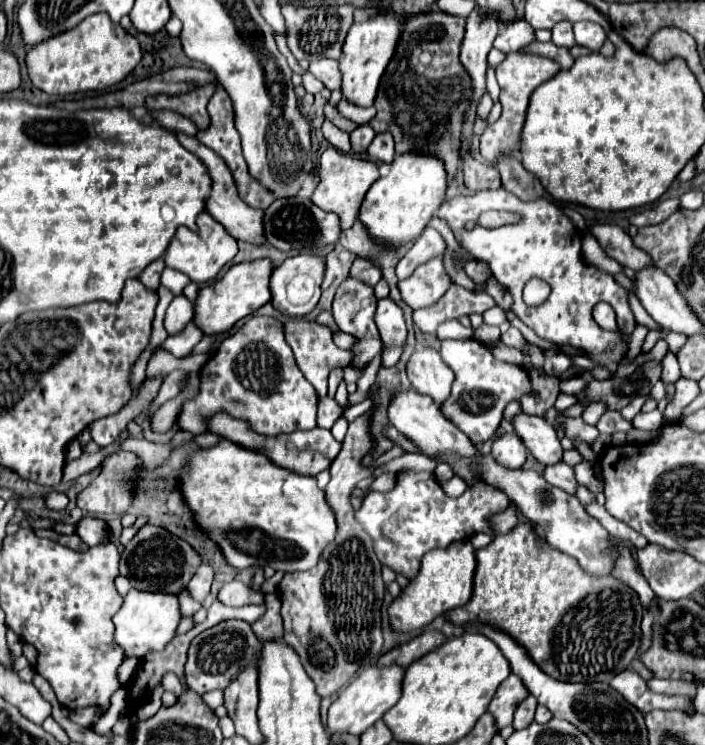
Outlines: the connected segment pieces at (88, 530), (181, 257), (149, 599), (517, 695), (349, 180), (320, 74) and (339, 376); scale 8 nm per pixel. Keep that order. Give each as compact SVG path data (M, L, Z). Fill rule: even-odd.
M82 518L76 524L76 534L88 544L88 546L98 546L108 540L108 528L106 522L100 518Z
M200 212L200 216L196 218L196 226L198 226L198 230L190 230L190 228L176 230L176 234L166 250L164 262L168 268L180 270L180 272L188 274L192 282L200 284L200 282L214 280L216 274L222 270L222 266L228 264L236 256L238 246L236 246L236 240L226 232L226 228L218 220L214 220L208 212Z
M130 590L124 598L122 608L112 618L114 622L114 644L122 648L124 656L130 658L144 658L150 652L162 650L176 634L176 628L180 624L180 610L178 610L178 598L166 596L160 592L140 592Z
M510 674L510 676L502 682L502 686L500 686L498 692L494 694L494 700L490 702L490 708L488 708L488 712L496 718L498 728L504 728L504 726L512 724L516 706L518 706L522 700L526 700L528 694L530 694L530 692L528 692L528 688L524 686L524 682L522 682L518 676L514 676L514 674Z
M328 148L322 152L320 156L320 168L318 168L318 184L312 192L312 202L322 208L324 212L334 212L340 220L340 230L350 228L356 218L358 218L358 210L360 204L368 192L368 188L380 178L378 166L370 160L362 160L356 158L352 154L344 154L336 148Z
M322 58L316 62L310 62L310 72L328 88L328 90L338 90L340 88L340 70L338 70L338 60Z
M334 368L328 378L328 396L334 397L338 384L344 380L344 370L342 368Z

